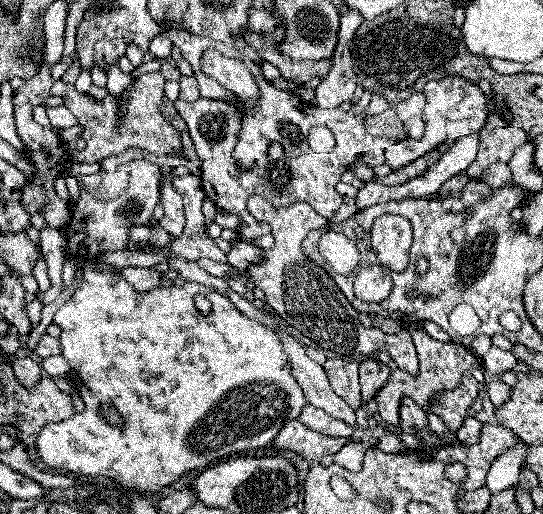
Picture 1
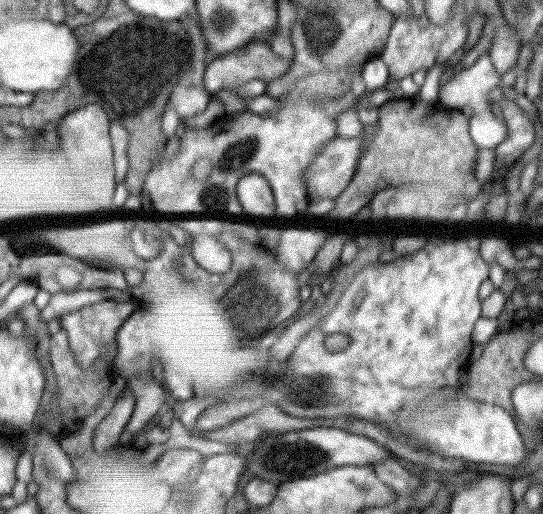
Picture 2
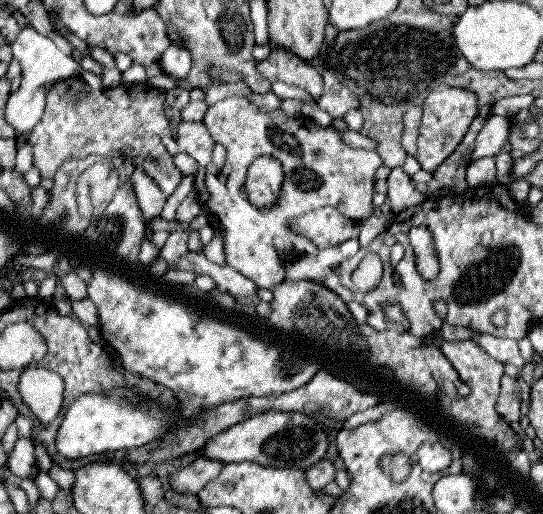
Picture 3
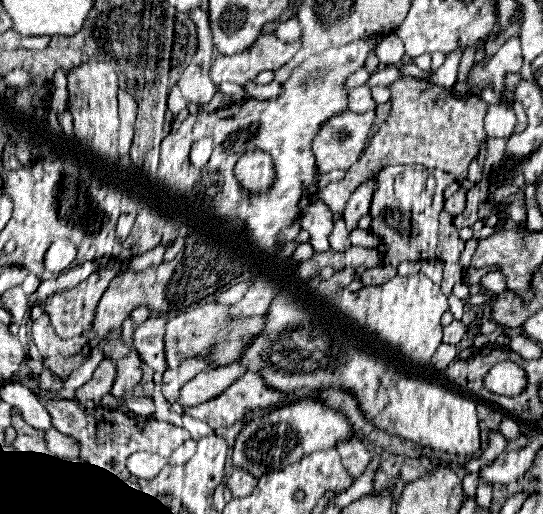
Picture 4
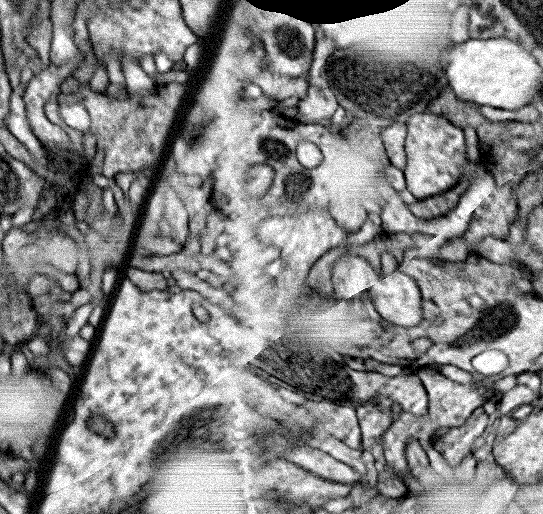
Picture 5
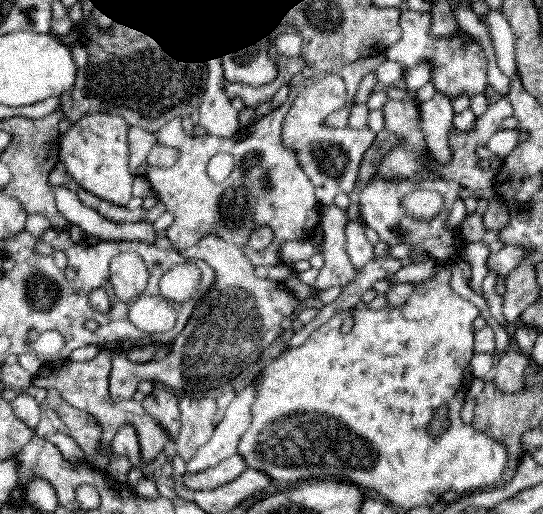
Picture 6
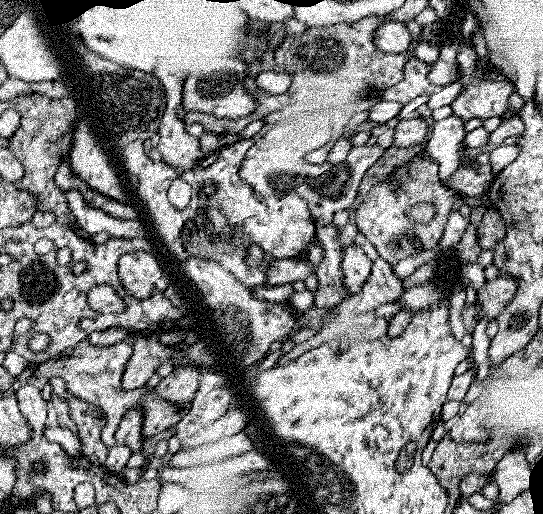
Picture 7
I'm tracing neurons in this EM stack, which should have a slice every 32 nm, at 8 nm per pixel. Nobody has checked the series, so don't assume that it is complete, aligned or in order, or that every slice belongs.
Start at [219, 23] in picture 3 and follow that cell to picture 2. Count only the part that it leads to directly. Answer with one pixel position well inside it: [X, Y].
[351, 26]

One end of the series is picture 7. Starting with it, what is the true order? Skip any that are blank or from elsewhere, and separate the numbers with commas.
7, 6, 1, 5, 4, 2, 3

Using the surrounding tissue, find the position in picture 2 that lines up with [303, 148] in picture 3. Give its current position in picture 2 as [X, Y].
[217, 161]

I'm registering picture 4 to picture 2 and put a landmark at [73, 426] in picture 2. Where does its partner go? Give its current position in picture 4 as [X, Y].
[53, 385]

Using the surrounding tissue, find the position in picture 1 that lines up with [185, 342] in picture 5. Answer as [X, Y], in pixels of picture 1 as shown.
[192, 340]

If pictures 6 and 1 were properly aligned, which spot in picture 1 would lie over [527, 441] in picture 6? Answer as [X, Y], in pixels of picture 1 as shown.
[17, 430]

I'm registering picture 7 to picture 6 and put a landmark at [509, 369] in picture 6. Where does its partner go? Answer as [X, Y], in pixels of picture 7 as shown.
[471, 417]

